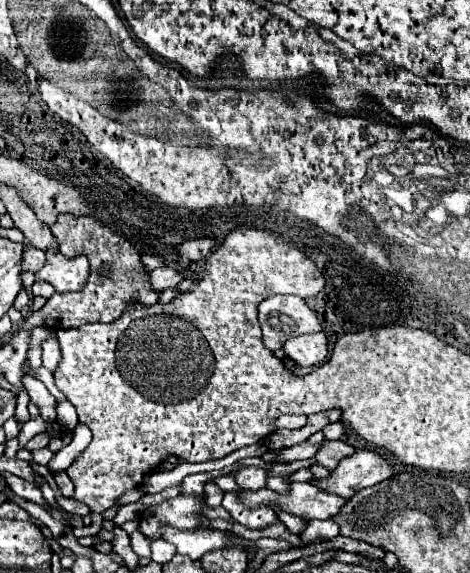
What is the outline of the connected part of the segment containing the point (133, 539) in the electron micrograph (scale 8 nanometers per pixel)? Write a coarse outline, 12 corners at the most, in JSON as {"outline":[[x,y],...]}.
{"outline":[[135,530],[130,536],[133,551],[139,557],[150,557],[149,540]]}

